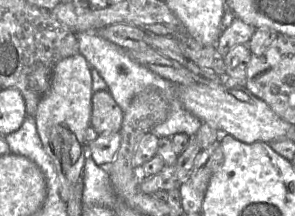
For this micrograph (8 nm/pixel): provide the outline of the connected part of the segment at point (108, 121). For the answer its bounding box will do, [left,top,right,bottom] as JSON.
[91,90,123,135]

